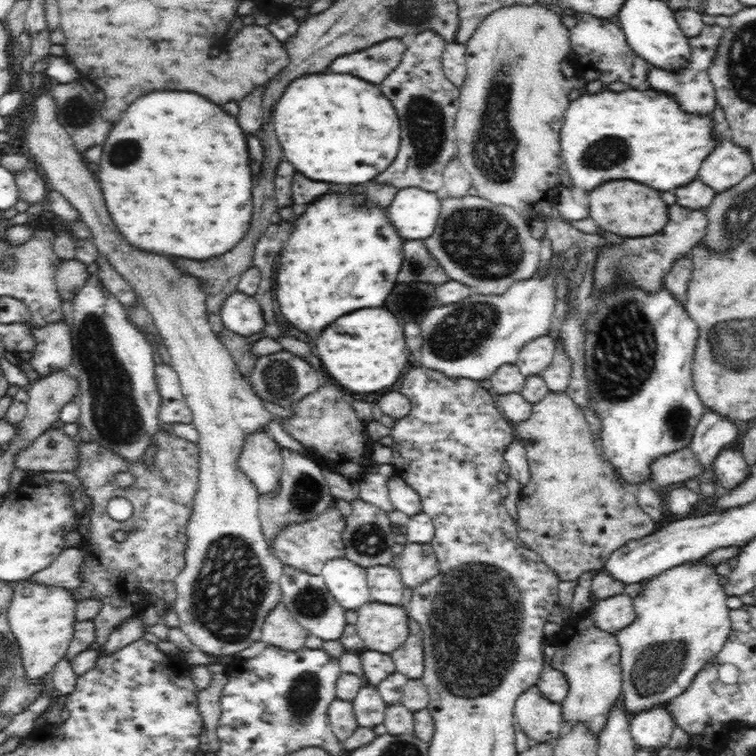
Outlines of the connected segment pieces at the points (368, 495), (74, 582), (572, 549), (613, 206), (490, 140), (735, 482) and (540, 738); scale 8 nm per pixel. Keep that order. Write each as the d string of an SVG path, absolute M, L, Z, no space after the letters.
M381 465L377 474L365 473L358 480L361 500L373 506L378 506L386 512L394 510L392 502L389 500L388 491L388 479L394 475L394 469L389 465Z
M67 548L50 566L33 574L30 581L42 585L54 585L62 588L78 588L82 584L80 568L85 561L85 552L80 548Z
M548 392L542 400L533 403L532 414L530 418L513 425L516 428L516 438L524 445L526 458L528 459L530 471L530 484L527 487L522 487L520 500L518 500L518 537L520 541L524 542L533 552L539 555L541 561L544 561L550 569L558 575L560 581L576 581L583 572L589 570L601 570L604 563L610 558L610 554L614 554L616 549L622 548L628 542L639 540L651 535L656 530L656 524L652 518L640 508L638 499L636 498L635 490L632 487L624 488L617 478L615 470L611 464L603 458L602 450L598 449L592 432L590 432L590 425L586 420L582 408L580 408L573 399L565 392Z
M604 182L589 193L589 216L601 229L612 232L621 237L645 237L656 234L668 222L668 204L662 202L658 190L650 190L638 182Z
M537 3L534 5L511 5L507 8L498 10L490 14L485 21L478 26L474 35L465 44L465 63L467 64L466 80L462 83L459 89L459 109L455 114L455 130L457 135L458 152L456 158L463 167L469 172L472 179L472 184L478 192L478 196L492 201L494 204L502 204L506 206L516 206L518 204L526 204L528 208L536 208L536 200L544 200L550 198L548 192L554 190L558 186L560 176L561 158L560 158L560 130L562 130L564 119L564 108L568 108L568 94L572 89L578 88L578 82L581 79L573 76L565 78L560 72L561 62L564 58L569 58L570 48L570 30L561 21L564 14L569 11L561 4L540 6Z
M722 450L713 462L713 468L720 482L721 491L734 490L750 476L749 465L738 451Z
M537 685L530 686L515 702L516 726L538 743L553 742L564 729L561 712L561 703L546 698Z

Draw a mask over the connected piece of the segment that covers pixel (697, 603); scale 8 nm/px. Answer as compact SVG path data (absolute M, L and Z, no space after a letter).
M699 561L684 562L648 579L642 594L633 598L637 615L634 622L615 634L621 652L622 704L630 715L664 706L669 700L688 690L694 676L716 658L729 637L732 611L726 605L728 596L720 585L720 575L716 573L716 566Z

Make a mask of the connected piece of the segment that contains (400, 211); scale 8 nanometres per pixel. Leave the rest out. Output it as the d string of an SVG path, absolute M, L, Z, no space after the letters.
M418 187L398 189L385 208L390 224L404 240L424 240L432 236L439 216L440 198Z

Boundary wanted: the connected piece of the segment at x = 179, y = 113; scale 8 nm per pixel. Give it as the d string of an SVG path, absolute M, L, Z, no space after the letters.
M152 92L152 94L140 96L134 104L130 104L126 108L126 114L122 114L122 118L114 122L112 126L106 142L102 145L98 181L110 218L118 227L118 232L126 236L126 240L131 245L147 253L160 254L160 256L205 261L226 254L244 238L250 226L250 220L252 220L252 198L250 198L252 196L252 172L250 172L250 158L248 158L248 142L237 117L226 114L220 105L216 106L204 96L198 96L192 92Z

